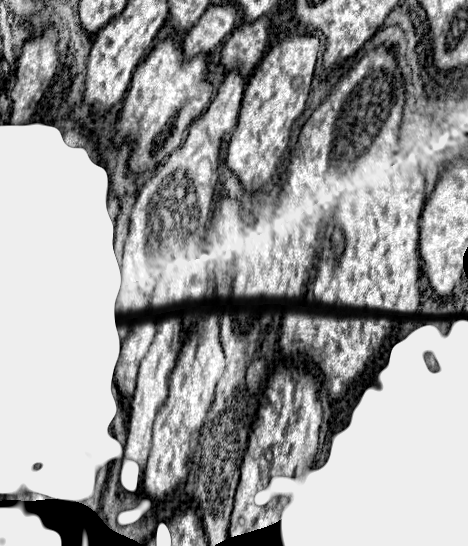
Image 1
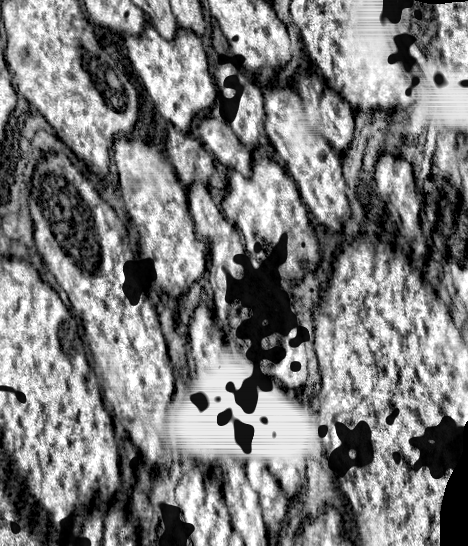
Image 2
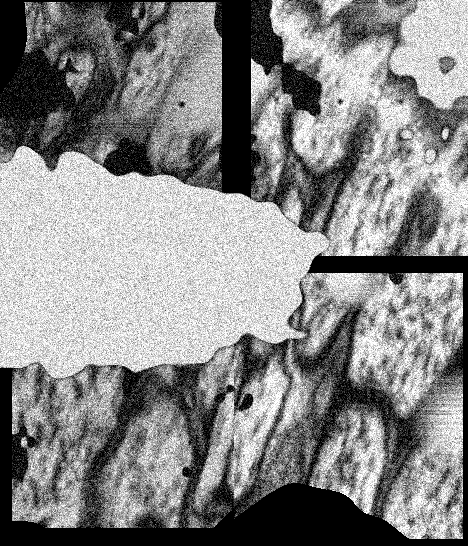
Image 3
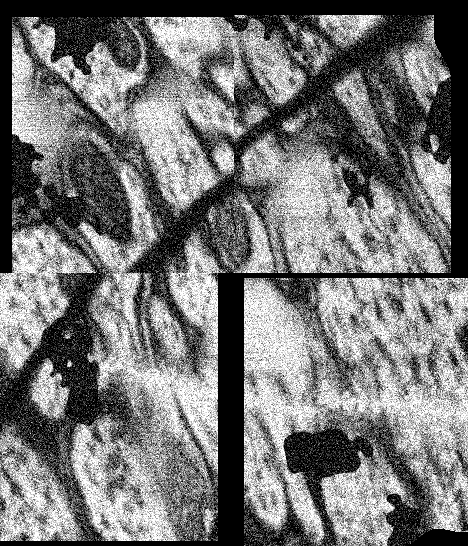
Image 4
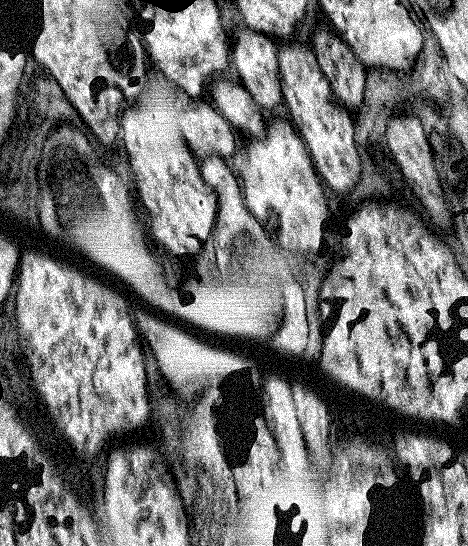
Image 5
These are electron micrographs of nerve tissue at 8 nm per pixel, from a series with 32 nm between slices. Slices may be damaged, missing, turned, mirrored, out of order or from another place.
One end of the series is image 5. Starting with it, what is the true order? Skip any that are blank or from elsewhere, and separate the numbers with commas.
5, 4, 3, 2, 1

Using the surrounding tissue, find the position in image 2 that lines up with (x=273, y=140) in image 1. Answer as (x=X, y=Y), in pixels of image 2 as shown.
(x=157, y=245)

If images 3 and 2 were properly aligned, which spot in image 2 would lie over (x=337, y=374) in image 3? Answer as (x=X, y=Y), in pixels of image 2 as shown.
(x=129, y=484)

